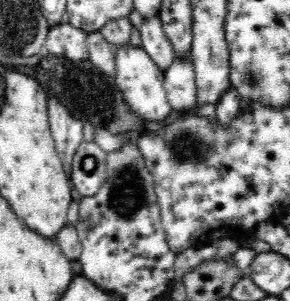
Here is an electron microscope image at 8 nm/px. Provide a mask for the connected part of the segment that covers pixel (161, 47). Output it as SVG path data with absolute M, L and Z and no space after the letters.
M159 16L151 22L143 20L143 23L140 29L142 49L153 60L153 64L159 67L159 71L164 73L176 60L172 46L166 39Z

